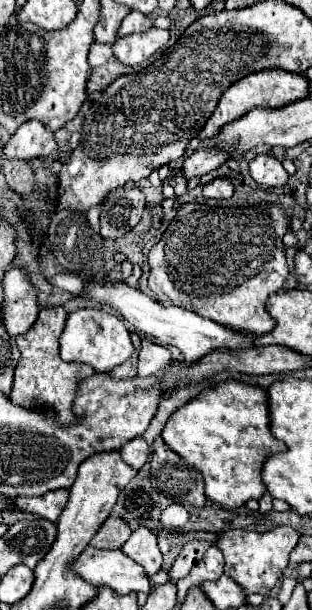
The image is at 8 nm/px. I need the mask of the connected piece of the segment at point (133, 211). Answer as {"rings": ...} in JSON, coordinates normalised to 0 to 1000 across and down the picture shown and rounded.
{"rings":[[[394,305],[388,311],[362,311],[362,318],[349,318],[349,325],[337,325],[337,331],[330,331],[324,387],[337,393],[375,393],[375,390],[401,387],[433,367],[446,367],[458,341],[465,341],[465,318],[439,305]]]}

